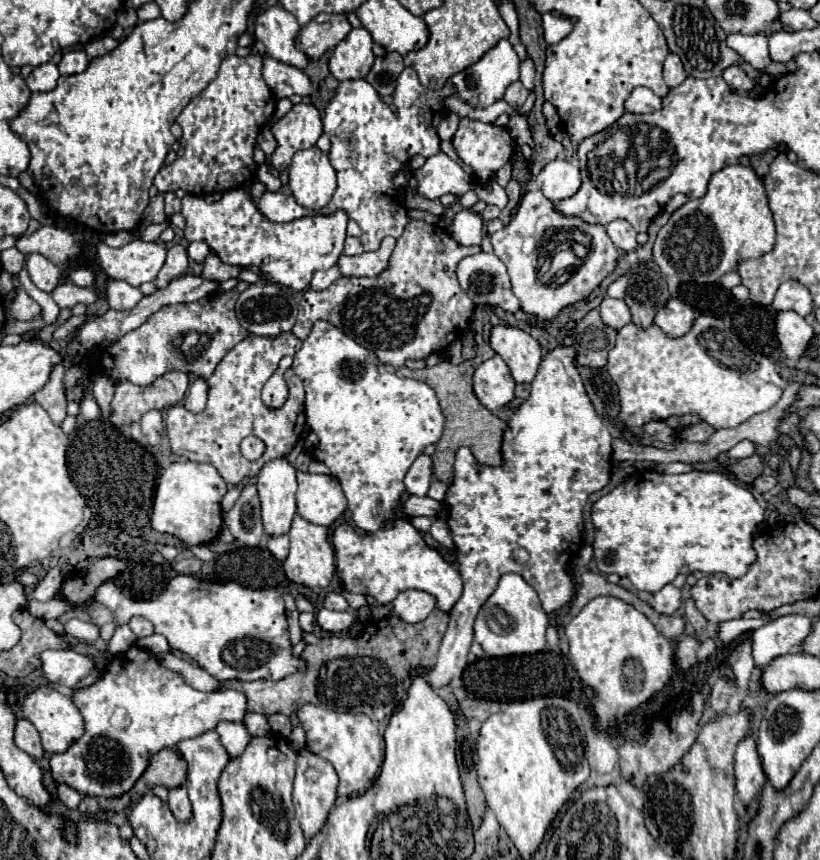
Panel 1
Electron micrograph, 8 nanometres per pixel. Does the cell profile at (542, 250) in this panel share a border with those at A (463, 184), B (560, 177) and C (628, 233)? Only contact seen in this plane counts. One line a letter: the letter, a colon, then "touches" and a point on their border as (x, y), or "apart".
A: apart
B: touches (543, 194)
C: touches (611, 239)

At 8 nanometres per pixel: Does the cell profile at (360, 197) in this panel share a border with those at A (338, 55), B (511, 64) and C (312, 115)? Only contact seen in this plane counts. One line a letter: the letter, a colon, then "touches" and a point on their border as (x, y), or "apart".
A: touches (352, 79)
B: touches (453, 87)
C: touches (322, 122)

